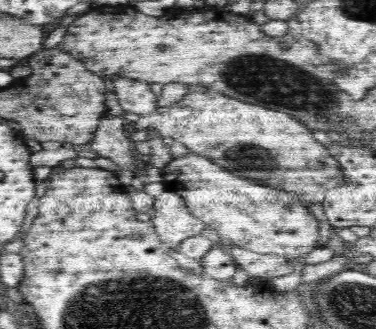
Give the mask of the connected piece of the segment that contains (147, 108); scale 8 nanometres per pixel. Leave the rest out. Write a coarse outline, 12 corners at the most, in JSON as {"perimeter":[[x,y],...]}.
{"perimeter":[[121,77],[114,92],[124,111],[151,114],[158,108],[149,83]]}

